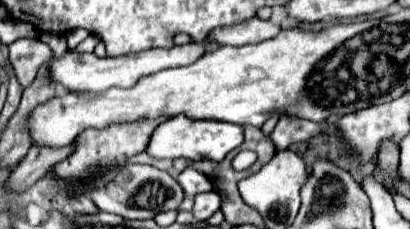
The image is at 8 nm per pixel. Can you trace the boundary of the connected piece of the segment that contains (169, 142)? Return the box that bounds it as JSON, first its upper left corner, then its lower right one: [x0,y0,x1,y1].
[145,116,243,160]

